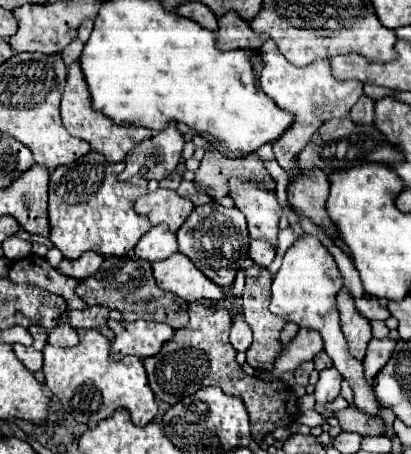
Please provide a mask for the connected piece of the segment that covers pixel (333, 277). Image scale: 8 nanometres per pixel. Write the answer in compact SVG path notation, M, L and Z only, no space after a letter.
M305 235L305 237L297 239L295 245L291 245L283 257L281 269L277 271L277 275L273 279L273 297L271 297L269 309L275 315L283 317L285 321L293 321L299 327L309 327L309 329L319 331L323 337L323 343L325 343L325 351L333 359L335 369L351 383L351 387L355 391L355 407L369 415L377 415L377 409L381 405L375 399L371 383L365 383L363 363L353 359L353 355L349 355L347 343L345 343L345 337L341 331L339 311L335 305L335 297L341 287L343 287L341 273L333 261L331 253L323 247L323 243L317 237Z

